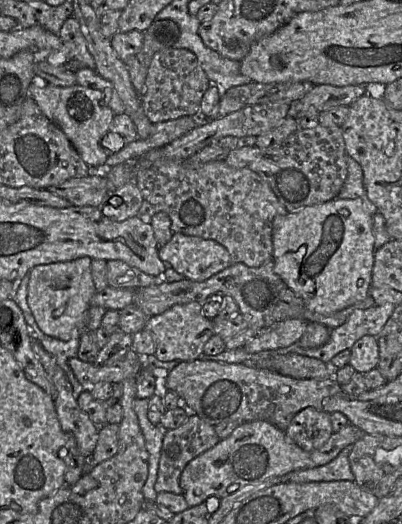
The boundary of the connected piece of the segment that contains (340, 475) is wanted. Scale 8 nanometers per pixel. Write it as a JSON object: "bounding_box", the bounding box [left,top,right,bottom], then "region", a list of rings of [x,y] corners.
{"bounding_box":[277,445,354,483],"region":[[[352,445],[344,447],[333,460],[324,465],[295,470],[283,476],[277,477],[280,477],[282,483],[303,483],[339,480],[348,480],[354,482],[354,474],[350,468],[349,463],[349,453],[351,449]]]}

